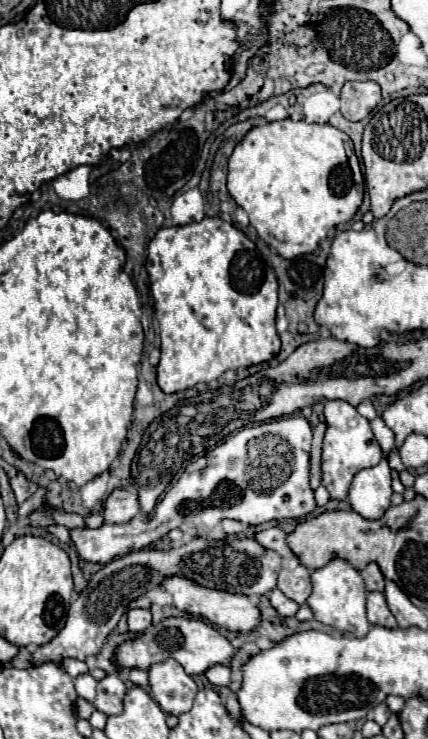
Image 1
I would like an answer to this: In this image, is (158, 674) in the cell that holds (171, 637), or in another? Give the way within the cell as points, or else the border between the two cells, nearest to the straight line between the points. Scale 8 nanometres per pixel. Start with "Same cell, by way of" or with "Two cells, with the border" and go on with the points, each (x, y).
Two cells, with the border (148, 672), (154, 664), (164, 663), (167, 659), (174, 659), (183, 666), (183, 669), (189, 675), (196, 678)

